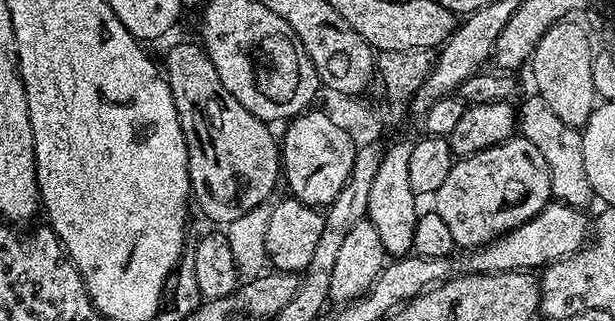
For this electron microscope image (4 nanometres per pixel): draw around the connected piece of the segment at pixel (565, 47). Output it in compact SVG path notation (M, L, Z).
M574 21L556 23L543 35L536 50L533 51L533 83L536 94L547 101L547 105L567 125L584 128L599 100L593 76L593 49L591 35L585 27Z

